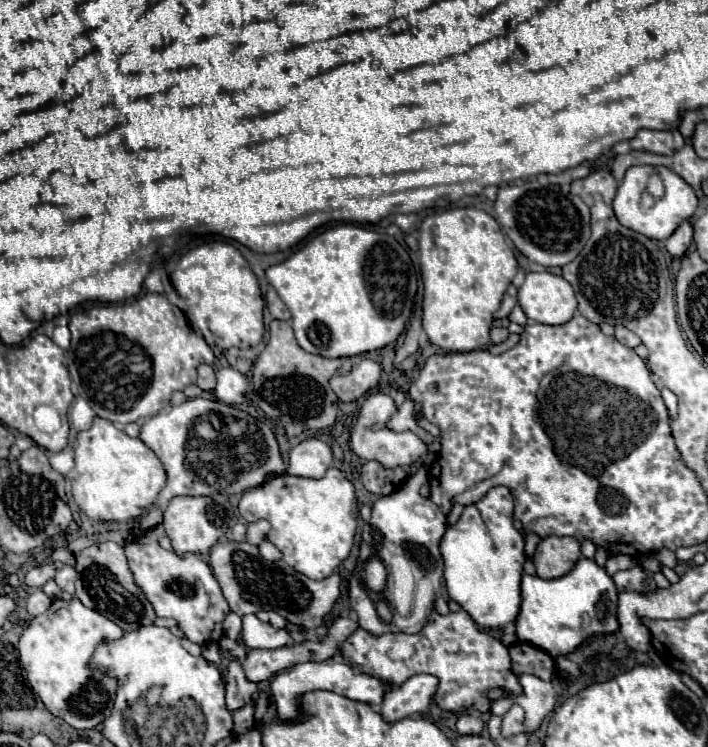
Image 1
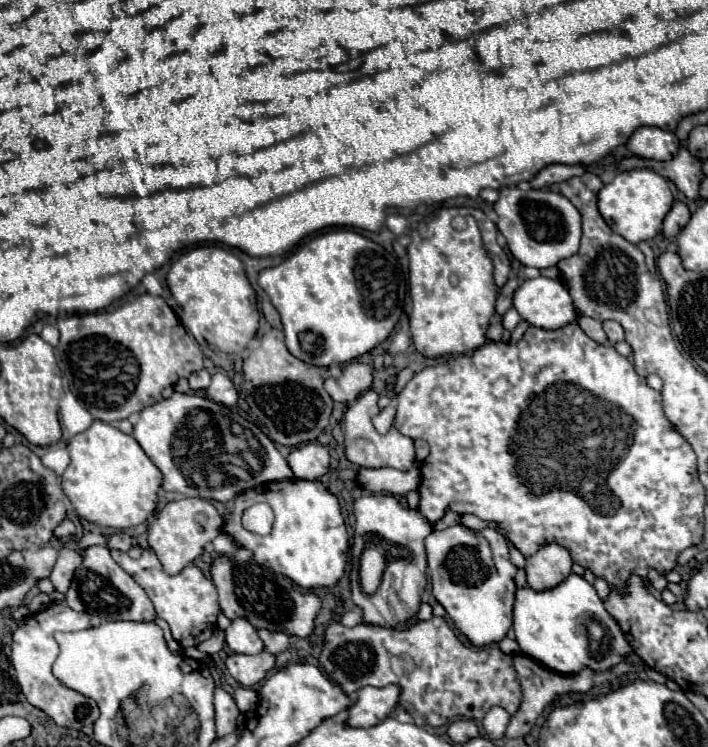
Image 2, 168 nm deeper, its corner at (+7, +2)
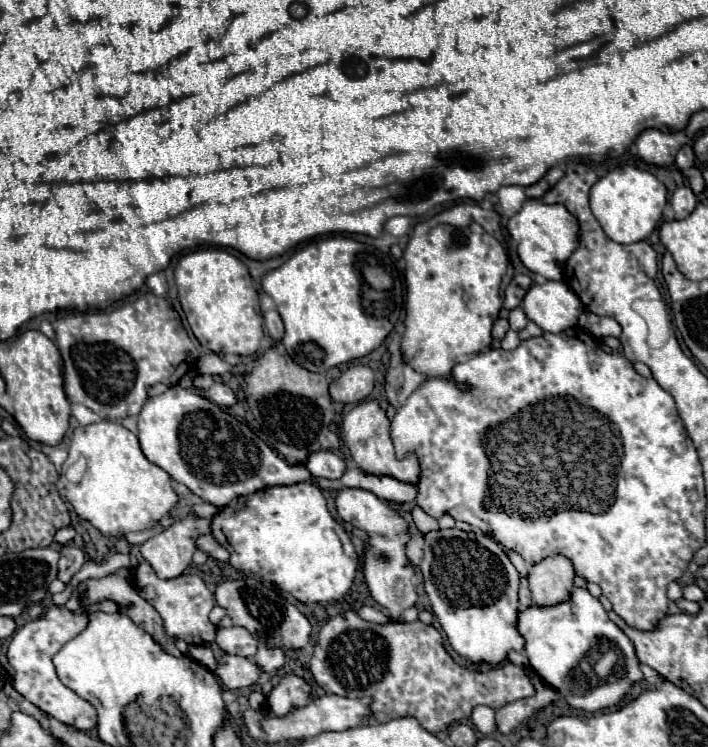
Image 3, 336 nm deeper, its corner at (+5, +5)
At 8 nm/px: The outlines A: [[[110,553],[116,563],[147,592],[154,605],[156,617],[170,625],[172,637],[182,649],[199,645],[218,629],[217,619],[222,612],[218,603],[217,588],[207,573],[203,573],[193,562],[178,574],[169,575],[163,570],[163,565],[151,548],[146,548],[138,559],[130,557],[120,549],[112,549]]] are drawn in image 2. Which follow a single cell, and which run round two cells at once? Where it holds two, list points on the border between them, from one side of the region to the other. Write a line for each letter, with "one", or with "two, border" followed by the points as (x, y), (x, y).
A: one

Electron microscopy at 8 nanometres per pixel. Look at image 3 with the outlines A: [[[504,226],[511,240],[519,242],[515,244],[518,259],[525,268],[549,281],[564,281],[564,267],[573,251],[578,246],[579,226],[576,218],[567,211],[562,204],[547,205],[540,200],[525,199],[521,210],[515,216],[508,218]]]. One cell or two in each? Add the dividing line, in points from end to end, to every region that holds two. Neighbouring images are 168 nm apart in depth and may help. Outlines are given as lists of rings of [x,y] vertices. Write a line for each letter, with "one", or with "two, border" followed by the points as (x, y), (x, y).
A: one

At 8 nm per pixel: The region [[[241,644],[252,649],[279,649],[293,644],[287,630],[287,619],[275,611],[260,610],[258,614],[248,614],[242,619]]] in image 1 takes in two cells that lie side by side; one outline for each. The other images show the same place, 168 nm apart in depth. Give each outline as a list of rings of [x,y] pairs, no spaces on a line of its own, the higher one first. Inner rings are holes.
[[[260,610],[257,614],[258,619],[260,621],[272,625],[272,627],[276,629],[284,629],[287,628],[287,619],[284,619],[282,615],[278,614],[278,612],[275,611],[264,611]]]
[[[248,614],[242,619],[241,644],[252,649],[279,649],[293,644],[287,628],[276,629],[258,619],[257,614]]]

